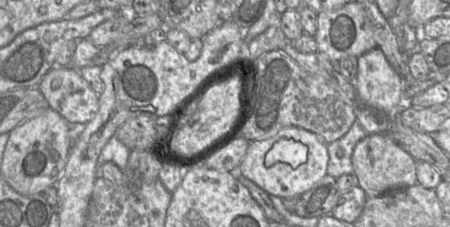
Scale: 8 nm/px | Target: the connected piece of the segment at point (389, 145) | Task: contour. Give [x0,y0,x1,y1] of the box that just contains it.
[352,134,417,198]

